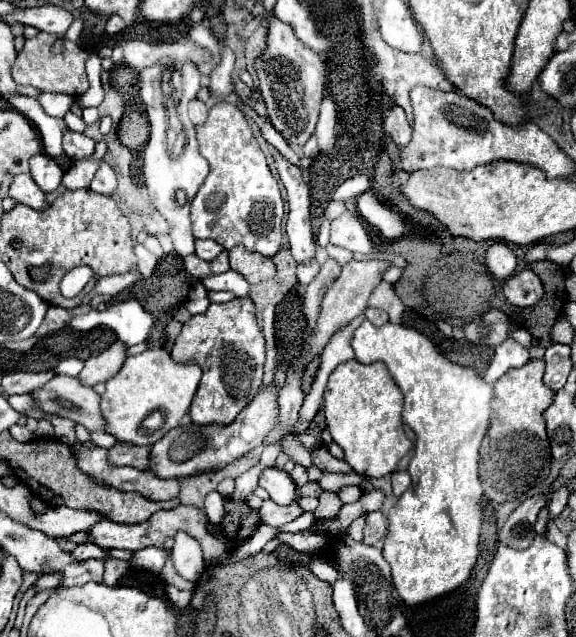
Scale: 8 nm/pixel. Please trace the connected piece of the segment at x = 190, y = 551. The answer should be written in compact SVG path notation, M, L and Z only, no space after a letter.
M178 532L174 536L174 548L172 548L172 564L174 570L186 578L196 582L204 570L204 558L200 544L188 536L186 532Z

